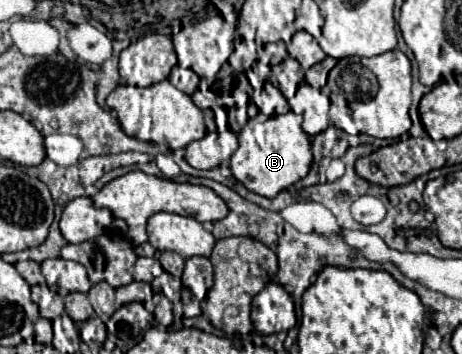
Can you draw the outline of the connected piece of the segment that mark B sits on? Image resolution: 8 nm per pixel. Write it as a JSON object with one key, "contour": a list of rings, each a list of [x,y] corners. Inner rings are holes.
{"contour":[[[293,111],[269,117],[259,113],[253,119],[249,119],[237,135],[238,149],[231,157],[233,177],[239,183],[243,183],[249,191],[269,199],[277,197],[279,191],[303,179],[311,169],[313,153],[311,139],[301,129],[301,121],[303,119],[299,119],[299,115],[295,115]]]}

